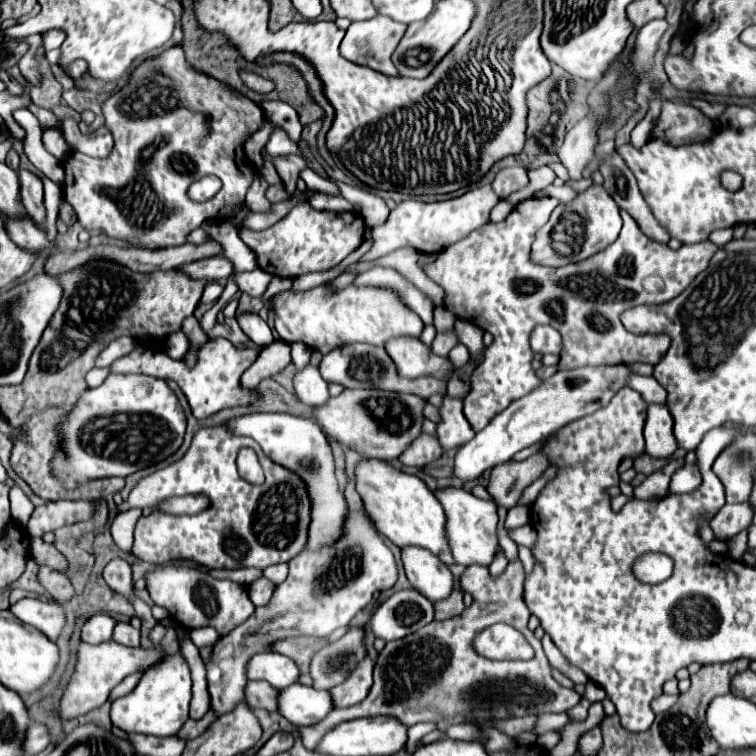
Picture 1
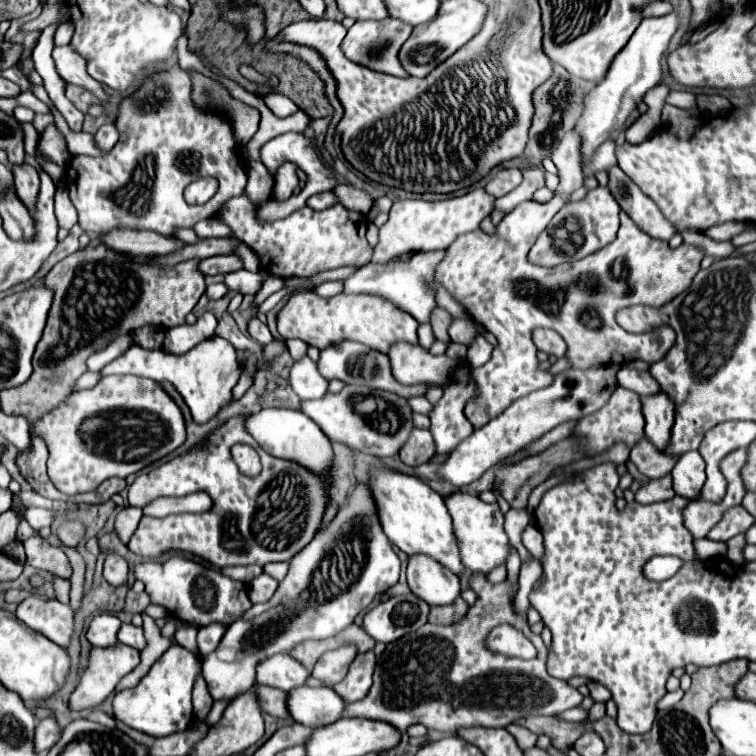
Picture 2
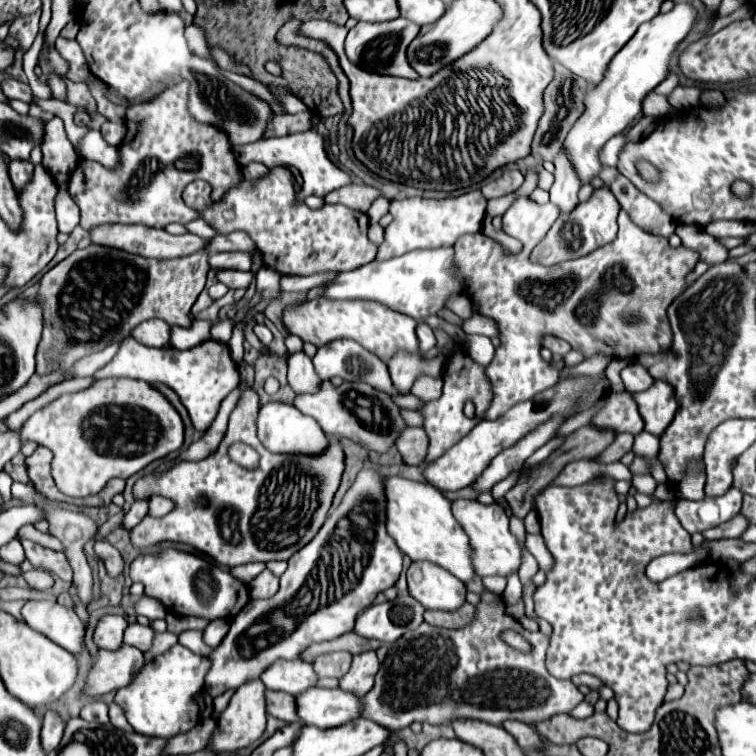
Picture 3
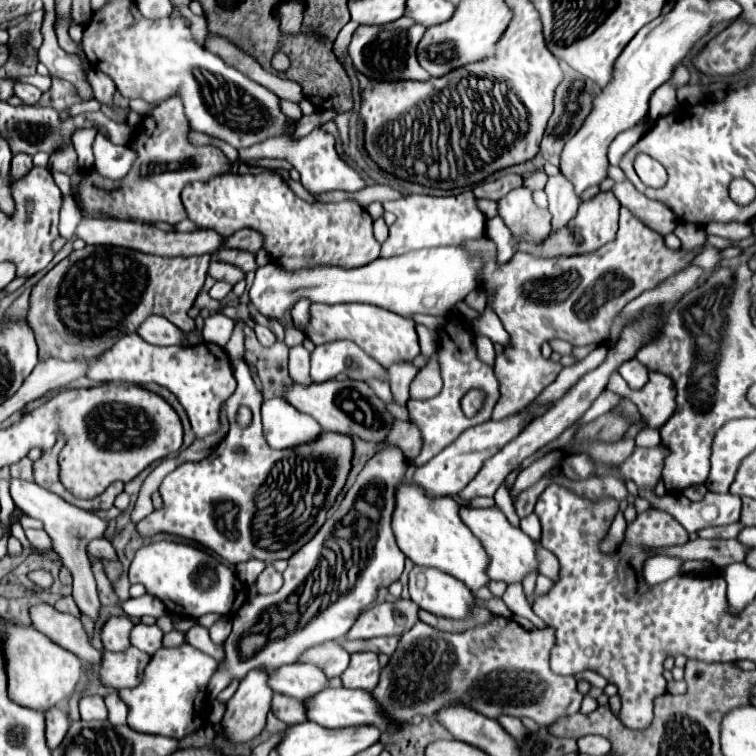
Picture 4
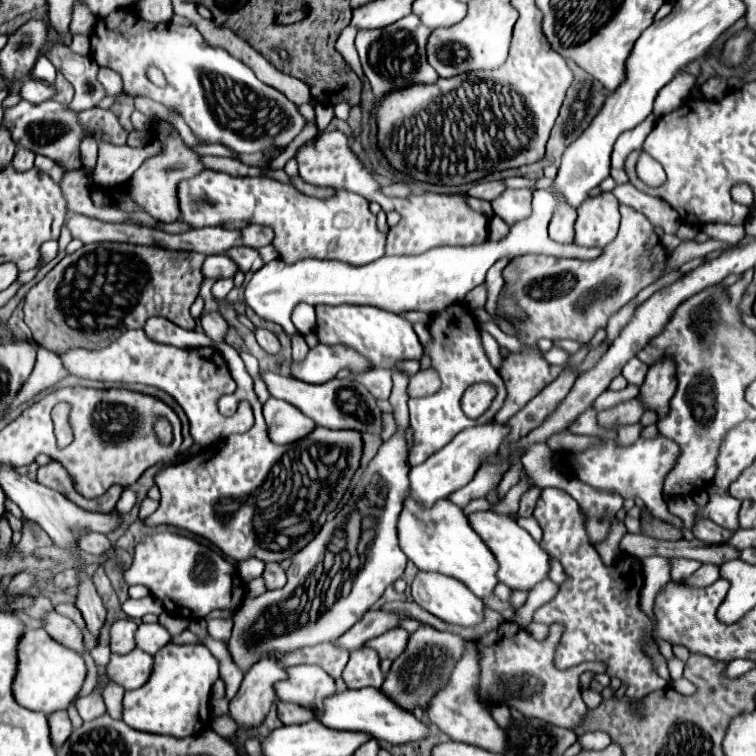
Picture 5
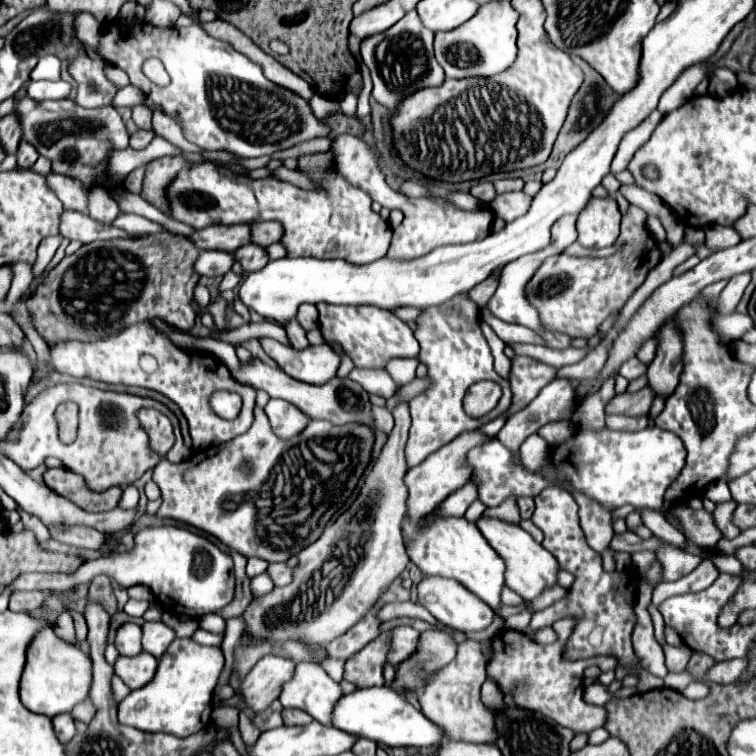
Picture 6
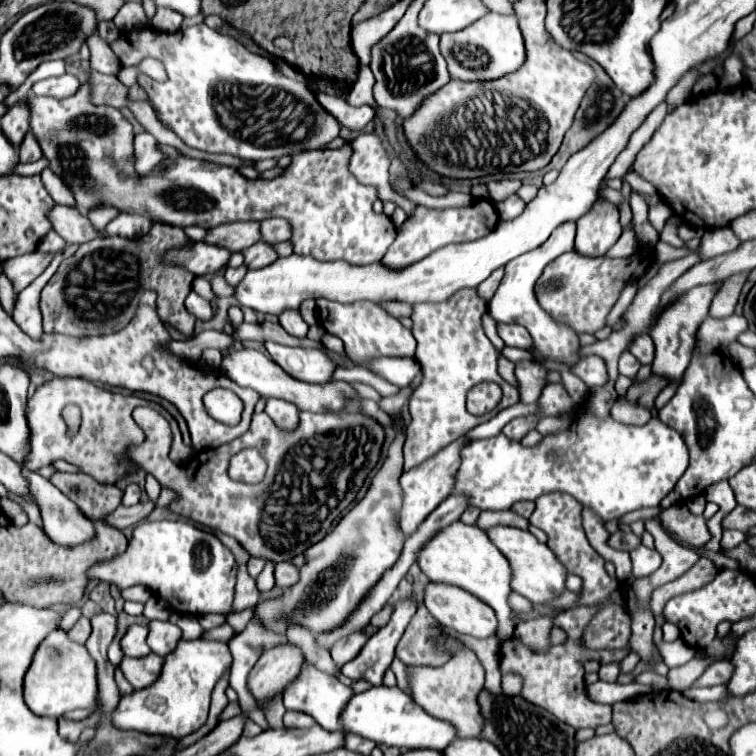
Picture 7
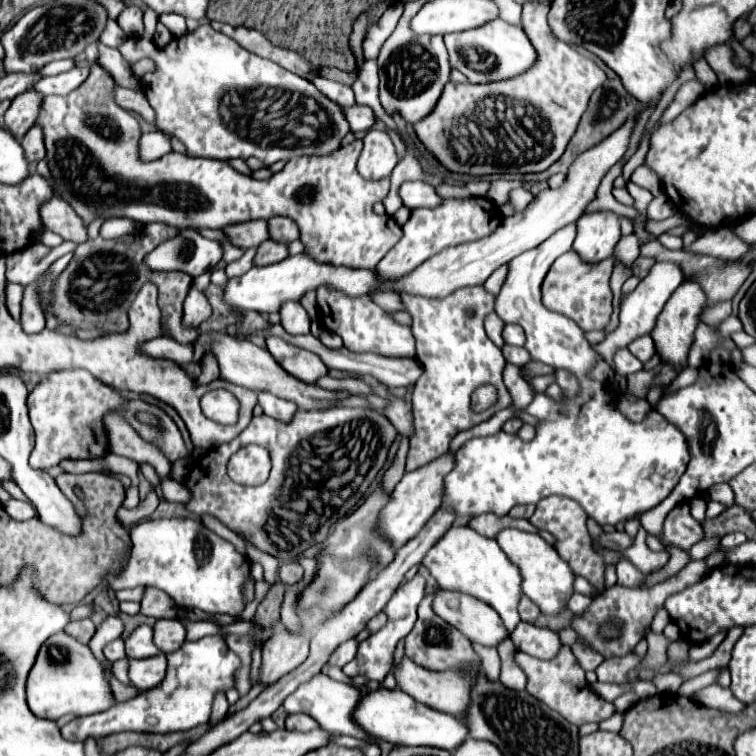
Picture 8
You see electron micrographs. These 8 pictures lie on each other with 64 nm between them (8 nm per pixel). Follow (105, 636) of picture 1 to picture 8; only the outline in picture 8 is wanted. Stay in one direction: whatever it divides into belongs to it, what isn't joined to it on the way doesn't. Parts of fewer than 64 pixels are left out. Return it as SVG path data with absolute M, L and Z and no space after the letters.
M138 626L126 640L128 658L150 658L158 654L162 654L162 650L154 644L154 632L150 626Z

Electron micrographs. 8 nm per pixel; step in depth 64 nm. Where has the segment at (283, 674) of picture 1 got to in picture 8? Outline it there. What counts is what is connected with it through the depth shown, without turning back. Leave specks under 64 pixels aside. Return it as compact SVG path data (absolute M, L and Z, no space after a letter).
M320 674L320 676L312 678L312 680L308 680L308 682L300 684L300 688L296 692L292 692L284 700L282 706L284 706L284 710L288 714L296 714L296 712L310 714L320 724L320 728L330 732L330 734L348 734L348 736L354 736L354 738L360 738L360 740L370 740L370 742L378 744L380 740L376 740L364 728L360 728L358 722L352 716L354 710L360 704L360 698L362 698L362 694L356 688L352 688L348 684L342 684L342 682L336 682L336 680L328 678L326 674Z

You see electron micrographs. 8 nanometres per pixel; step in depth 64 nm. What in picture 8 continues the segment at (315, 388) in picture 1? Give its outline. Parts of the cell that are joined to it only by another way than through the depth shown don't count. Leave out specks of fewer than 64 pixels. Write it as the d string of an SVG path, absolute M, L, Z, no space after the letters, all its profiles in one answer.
M288 300L280 308L280 318L282 318L282 328L288 334L308 334L310 332L310 316L304 310L304 306L296 300Z

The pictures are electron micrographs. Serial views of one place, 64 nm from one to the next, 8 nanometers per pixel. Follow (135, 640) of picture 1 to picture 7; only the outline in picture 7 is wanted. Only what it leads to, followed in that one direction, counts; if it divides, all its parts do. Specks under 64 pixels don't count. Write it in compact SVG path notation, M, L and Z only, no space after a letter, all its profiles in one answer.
M154 620L148 624L148 646L152 648L152 652L166 656L172 650L176 650L178 642L182 640L182 630L176 624L170 622L162 622L162 620Z

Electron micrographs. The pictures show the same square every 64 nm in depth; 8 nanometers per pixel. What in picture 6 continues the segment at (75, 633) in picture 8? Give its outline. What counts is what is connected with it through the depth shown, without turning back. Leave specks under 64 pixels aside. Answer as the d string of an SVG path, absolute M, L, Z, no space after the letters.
M72 610L72 616L74 616L74 622L76 622L76 640L78 640L78 644L80 644L80 642L84 642L84 640L86 640L86 634L88 634L86 618L84 618L82 614L74 612L74 610Z

